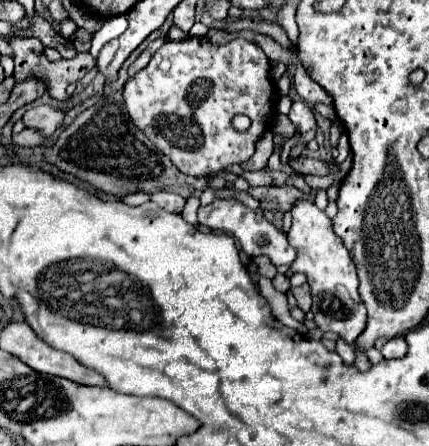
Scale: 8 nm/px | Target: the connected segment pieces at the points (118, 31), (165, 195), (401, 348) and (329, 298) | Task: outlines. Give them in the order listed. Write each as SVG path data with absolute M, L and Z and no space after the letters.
M122 14L122 16L116 16L116 18L108 18L108 20L104 20L102 28L100 28L100 30L94 34L94 38L92 38L90 54L92 54L94 58L98 58L102 46L108 44L110 40L122 36L122 34L126 32L126 28L128 28L128 20L126 20L124 14Z
M154 192L154 194L150 194L150 200L158 202L164 210L174 212L174 214L180 214L184 210L184 204L186 204L186 200L182 196L176 196L170 192Z
M396 336L384 344L382 354L386 360L390 360L390 358L402 358L406 354L406 350L408 350L408 344L406 344L404 336Z
M298 200L292 212L292 228L288 232L288 242L296 248L298 256L292 262L292 272L304 272L312 294L312 312L316 326L326 332L336 332L344 342L352 344L366 326L366 306L358 294L356 266L348 248L334 234L330 218L308 200Z

